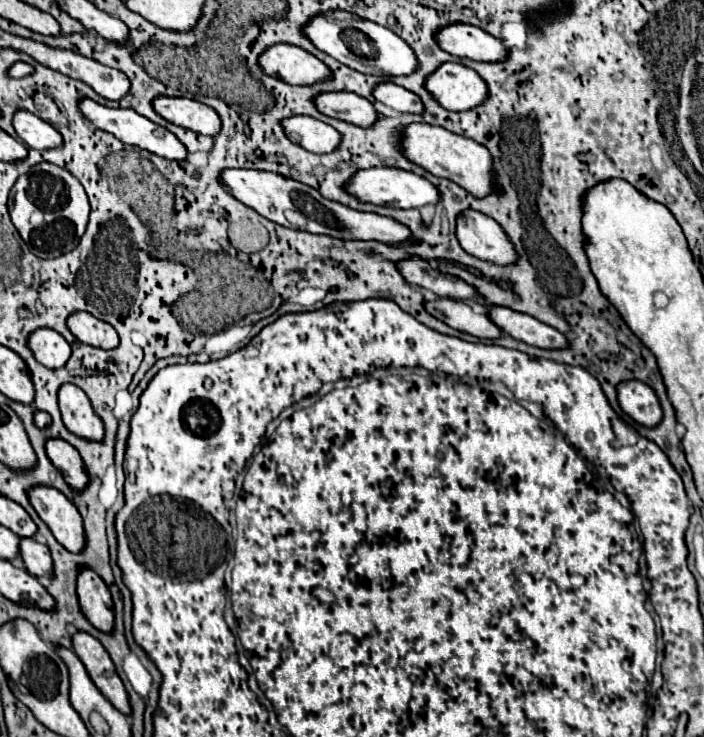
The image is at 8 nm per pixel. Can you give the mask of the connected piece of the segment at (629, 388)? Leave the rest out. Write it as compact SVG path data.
M642 381L620 383L618 401L622 411L644 427L656 427L662 421L660 399L656 391Z

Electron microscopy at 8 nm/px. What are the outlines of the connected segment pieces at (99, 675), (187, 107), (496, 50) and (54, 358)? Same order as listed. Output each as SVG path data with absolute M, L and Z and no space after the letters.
M76 633L72 637L72 645L76 655L80 657L80 661L84 663L84 667L88 669L88 675L92 677L94 685L102 691L102 695L124 715L130 715L130 699L128 693L124 689L122 679L116 673L116 667L108 655L108 651L104 651L102 643L98 639L94 639L88 633Z
M160 97L160 99L154 99L154 107L170 123L190 129L194 133L216 135L222 129L222 121L218 113L196 99Z
M448 25L436 35L438 45L456 57L498 63L506 61L508 47L490 33L472 25Z
M52 329L34 331L28 339L28 345L34 357L48 369L64 367L72 355L72 347L66 343L66 339Z

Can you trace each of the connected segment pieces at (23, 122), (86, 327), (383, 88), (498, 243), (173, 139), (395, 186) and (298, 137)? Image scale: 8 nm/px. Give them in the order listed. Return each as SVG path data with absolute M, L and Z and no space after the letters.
M16 111L14 129L18 137L32 149L58 149L64 145L62 135L36 115L28 115L28 111Z
M86 311L72 313L68 317L68 329L80 343L92 345L98 349L116 349L120 343L118 333L112 325L96 319L94 315L90 315Z
M380 83L380 87L376 87L374 91L374 97L376 101L388 105L398 113L418 113L418 115L424 113L422 99L416 93L404 87L398 87L394 83Z
M464 211L458 219L456 235L466 253L496 265L514 265L518 261L514 243L504 229L488 215L478 211Z
M84 99L80 103L80 111L84 113L86 119L90 119L98 129L102 131L108 131L112 133L114 137L118 137L122 143L126 145L134 145L134 147L140 147L140 149L146 149L150 153L156 153L164 159L174 159L174 161L186 161L188 159L188 149L186 145L174 135L170 133L168 129L148 121L146 117L138 115L134 109L112 109L112 107L104 107L104 105L98 105L90 99Z
M382 167L382 169L368 169L368 171L358 171L346 185L346 191L356 195L360 201L374 203L374 205L388 205L388 207L400 207L400 209L418 209L422 205L436 205L440 201L440 191L424 177L402 171L402 169L392 169L392 167Z
M294 115L290 119L284 119L282 125L292 143L302 145L312 153L332 153L340 147L342 141L342 135L334 127L312 117Z

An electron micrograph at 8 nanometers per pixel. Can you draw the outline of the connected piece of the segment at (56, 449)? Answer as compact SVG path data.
M50 439L46 443L46 451L54 467L64 475L64 481L68 483L70 489L84 491L88 487L90 475L84 467L80 453L70 443L64 443L62 439Z

